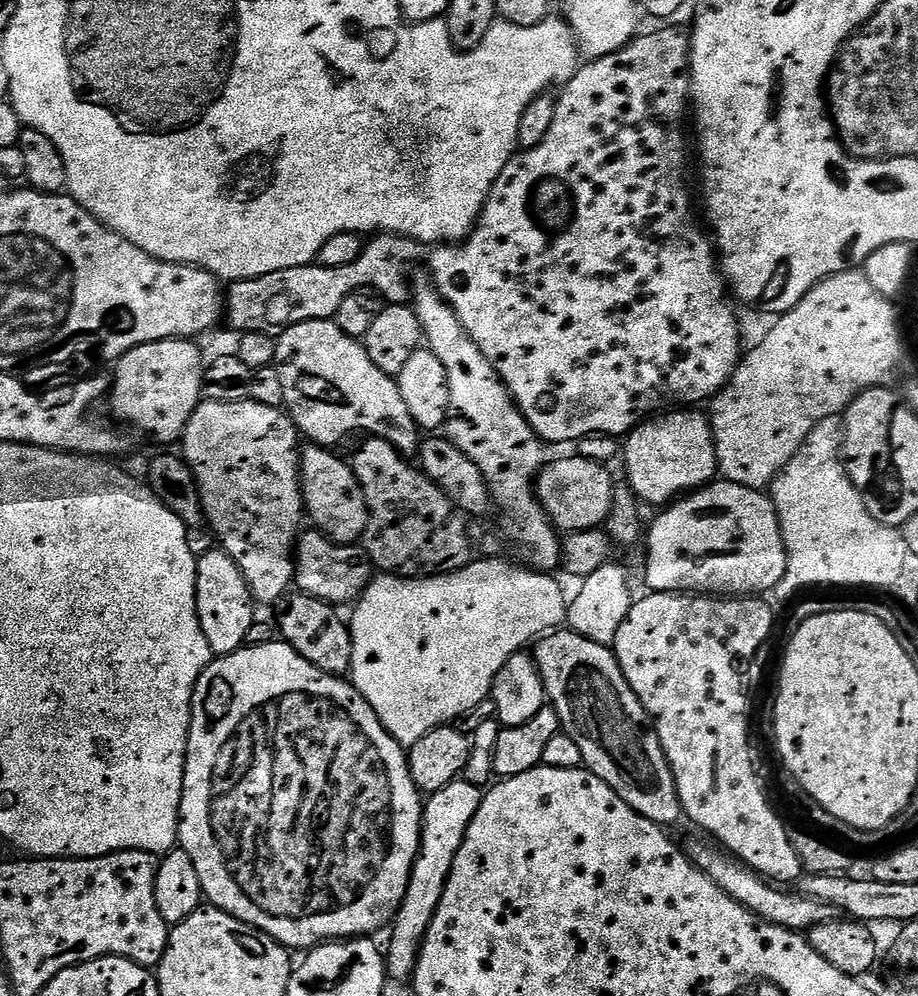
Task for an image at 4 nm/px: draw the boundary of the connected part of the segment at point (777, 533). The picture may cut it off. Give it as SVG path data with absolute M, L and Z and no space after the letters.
M723 478L717 479L711 484L706 484L702 488L697 488L695 492L687 493L683 498L667 505L647 529L646 542L647 538L648 569L645 570L644 576L648 579L649 589L652 592L683 592L685 594L711 594L721 598L752 598L757 594L768 594L764 592L771 593L778 586L780 579L786 574L788 551L784 545L778 514L775 506L772 505L771 495L765 494L761 489L747 488Z

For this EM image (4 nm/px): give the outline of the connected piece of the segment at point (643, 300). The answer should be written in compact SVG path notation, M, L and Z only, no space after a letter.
M660 26L660 29L658 29L658 30L657 30L657 32L648 32L648 33L646 33L646 32L647 32L647 31L645 31L645 32L644 32L644 33L643 33L643 34L640 34L640 35L637 35L637 37L636 37L636 39L634 39L634 40L632 40L632 41L630 41L630 43L629 43L629 44L627 44L627 45L626 45L626 46L625 46L625 47L624 47L624 48L623 48L623 49L622 49L622 50L618 50L618 51L617 51L617 52L615 52L615 53L614 53L614 54L610 54L610 55L609 55L609 56L603 56L603 57L602 57L602 58L598 58L598 59L597 59L597 60L588 60L588 61L587 61L587 63L585 63L585 64L584 64L584 65L583 65L583 66L581 66L581 67L579 67L579 68L578 68L578 69L577 69L577 71L576 71L576 76L575 76L575 77L573 77L573 79L572 79L572 80L571 80L571 81L569 81L569 82L568 82L568 83L567 83L567 84L565 84L565 85L563 85L563 88L562 88L562 91L561 91L561 92L564 92L564 93L562 93L562 94L561 94L561 96L558 96L558 99L557 99L557 100L556 100L556 117L555 117L555 118L554 118L554 122L553 122L553 123L552 123L552 125L551 125L551 126L550 126L550 130L549 130L549 131L548 131L548 133L547 133L547 134L546 134L546 138L545 138L545 139L544 139L544 140L543 140L543 141L542 141L542 142L541 142L541 143L540 143L540 144L539 144L539 145L538 145L538 146L534 146L534 147L533 147L533 148L529 148L529 149L527 149L527 150L524 150L524 151L521 151L521 152L520 152L520 153L519 153L519 154L516 154L516 155L513 155L513 158L512 158L512 160L511 160L511 161L510 161L510 162L509 162L509 164L508 164L508 165L507 165L507 166L506 166L506 167L505 167L505 169L504 169L504 170L502 170L502 174L500 174L500 175L499 175L499 176L498 176L498 178L497 178L497 179L496 179L496 181L495 181L495 182L494 182L494 186L493 186L493 187L492 187L492 190L491 190L491 192L489 192L489 194L488 194L488 201L486 201L486 203L485 203L485 204L484 204L484 210L483 210L483 212L481 212L481 214L480 214L480 218L479 218L479 220L477 220L477 221L476 221L476 226L475 226L475 228L473 228L473 230L472 230L472 232L471 232L471 234L469 234L469 236L468 236L468 237L467 237L467 238L466 238L466 239L465 239L465 240L461 240L461 241L459 241L459 243L454 243L454 244L441 244L441 245L439 245L439 246L436 246L436 247L433 247L433 248L432 248L432 249L431 249L431 252L432 252L432 268L431 268L431 267L430 267L430 275L431 275L431 278L432 278L432 283L433 283L433 284L435 284L435 286L436 286L436 289L438 289L438 290L439 290L439 292L440 292L440 293L441 293L441 294L443 294L443 295L444 295L444 300L445 300L445 301L446 301L446 303L447 303L447 304L448 304L448 305L450 305L450 307L452 307L452 308L453 308L453 310L455 310L455 312L456 312L456 313L457 313L457 314L458 314L458 318L459 318L459 319L460 319L460 321L462 321L462 323L464 323L464 329L466 329L466 331L467 331L467 332L468 332L468 333L469 333L469 334L470 334L470 338L474 338L474 342L478 342L478 346L479 346L479 347L480 347L480 349L481 349L481 350L482 350L482 354L486 354L486 358L487 358L487 359L488 359L488 361L489 361L489 362L491 362L491 364L492 364L492 365L493 365L493 366L494 366L494 370L495 370L495 371L496 371L496 373L497 373L497 374L498 374L498 375L500 375L500 377L501 377L501 378L502 378L502 379L503 379L503 380L504 380L504 385L505 385L505 386L507 386L507 387L508 387L508 393L510 393L510 394L511 394L511 395L512 395L512 399L513 399L513 400L515 400L515 402L516 402L516 405L517 405L517 406L519 406L519 407L520 407L520 410L521 410L521 412L523 412L523 413L524 413L524 417L526 417L526 418L527 418L527 420L528 420L528 425L529 425L529 426L531 426L531 427L532 427L532 428L533 428L533 430L534 430L534 431L536 431L536 434L537 434L537 436L539 436L539 437L540 437L540 439L541 439L541 441L544 441L544 442L547 442L547 443L548 443L548 444L549 444L549 445L551 445L551 444L550 444L550 443L552 443L552 444L568 444L568 443L570 443L570 442L571 442L571 440L572 440L572 442L571 442L571 444L572 444L572 443L573 443L573 442L579 442L579 441L580 441L580 440L582 440L582 439L586 439L586 438L588 438L588 437L591 437L591 436L599 436L599 435L602 435L602 436L613 436L613 437L615 437L615 438L620 438L620 437L623 437L623 436L624 436L624 435L625 435L625 434L627 434L627 433L629 433L629 432L631 432L631 431L632 431L632 429L633 429L633 428L637 428L637 426L639 426L639 425L640 425L640 424L642 424L642 423L644 423L644 421L645 421L645 420L647 420L647 419L649 419L649 417L651 417L651 416L652 416L652 415L653 415L653 414L656 414L656 413L659 413L659 412L660 412L660 411L661 411L661 410L668 410L668 409L671 409L671 408L672 408L672 407L673 407L673 406L700 406L700 403L702 403L702 402L703 402L703 400L705 400L705 402L708 402L708 401L711 401L711 400L712 400L712 399L713 399L713 397L715 397L715 395L716 395L716 393L717 393L717 392L720 392L720 391L722 391L722 390L723 390L723 388L724 388L724 385L725 385L725 384L727 384L727 383L728 383L728 380L729 380L729 378L731 378L731 376L732 376L732 371L733 371L733 370L735 370L735 369L736 369L736 365L737 365L737 364L739 364L739 363L740 363L740 361L741 361L741 359L742 359L742 349L741 349L741 346L740 346L740 338L739 338L739 322L740 322L740 317L739 317L739 315L738 315L738 312L737 312L737 310L736 310L736 311L735 311L735 310L734 310L734 309L732 309L732 304L733 304L733 301L732 301L732 300L731 300L731 299L730 299L730 292L729 292L729 289L728 289L728 288L727 288L727 287L726 287L726 281L725 281L725 278L724 278L724 274L723 274L723 271L722 271L722 269L721 269L721 267L720 267L720 265L719 265L719 263L718 263L718 253L717 253L717 250L716 250L716 246L715 246L715 243L714 243L714 240L713 240L713 237L712 237L712 236L711 236L711 235L709 235L709 233L708 233L708 232L707 232L707 231L705 231L705 232L706 232L706 233L704 233L704 232L703 232L703 230L702 230L702 229L700 229L700 224L699 224L699 222L698 222L698 221L696 221L696 212L695 212L695 210L694 210L694 209L692 209L692 192L691 192L691 190L690 190L690 189L688 189L688 140L687 140L687 138L686 138L686 137L684 137L684 119L686 119L686 118L687 118L687 116L688 116L688 119L689 119L689 116L690 116L690 97L691 97L691 94L692 94L692 70L691 70L691 67L692 67L692 46L691 46L691 43L690 43L690 40L689 40L689 37L688 37L688 36L687 36L687 35L686 35L686 32L685 32L685 29L684 29L684 32L683 32L683 30L682 30L682 29L680 29L680 28L664 28L664 27L668 27L668 26Z

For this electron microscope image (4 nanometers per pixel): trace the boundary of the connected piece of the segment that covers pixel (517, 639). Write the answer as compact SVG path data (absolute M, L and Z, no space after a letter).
M480 558L473 559L472 563L468 564L465 568L459 568L456 572L446 572L442 576L425 576L423 578L405 578L402 576L393 576L391 574L380 574L373 579L372 583L369 584L368 588L360 595L359 600L355 601L354 607L351 609L352 620L350 616L350 631L352 633L352 666L350 669L350 682L355 686L362 694L362 698L366 698L366 702L370 702L370 706L374 710L374 714L378 714L378 718L382 722L382 726L386 729L398 743L405 746L411 746L417 744L417 742L424 737L430 730L435 728L443 728L445 726L451 725L456 722L459 716L464 716L467 712L472 712L480 703L487 701L489 699L490 693L492 691L492 683L494 678L498 674L498 670L502 670L502 666L506 666L506 662L514 653L521 650L527 649L533 642L539 641L541 638L548 635L549 632L554 632L565 627L568 610L569 610L569 597L564 597L564 588L555 580L555 575L549 574L544 570L533 570L531 567L523 566L524 568L519 568L516 564L507 564L504 560L480 560Z

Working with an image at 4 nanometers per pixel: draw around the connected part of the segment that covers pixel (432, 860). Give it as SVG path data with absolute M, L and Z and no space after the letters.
M463 778L451 780L446 786L442 786L442 790L433 792L427 797L424 804L424 823L420 826L420 852L416 855L416 861L410 874L410 882L406 886L406 894L402 898L400 909L396 912L390 925L392 937L388 940L388 948L386 944L386 963L389 977L411 977L416 968L416 960L420 956L420 947L424 941L424 935L438 910L438 902L442 902L442 894L449 891L448 879L452 876L452 867L455 866L456 859L460 856L460 848L465 847L466 830L470 826L474 814L478 814L478 806L483 800L484 792L482 789L471 785Z

